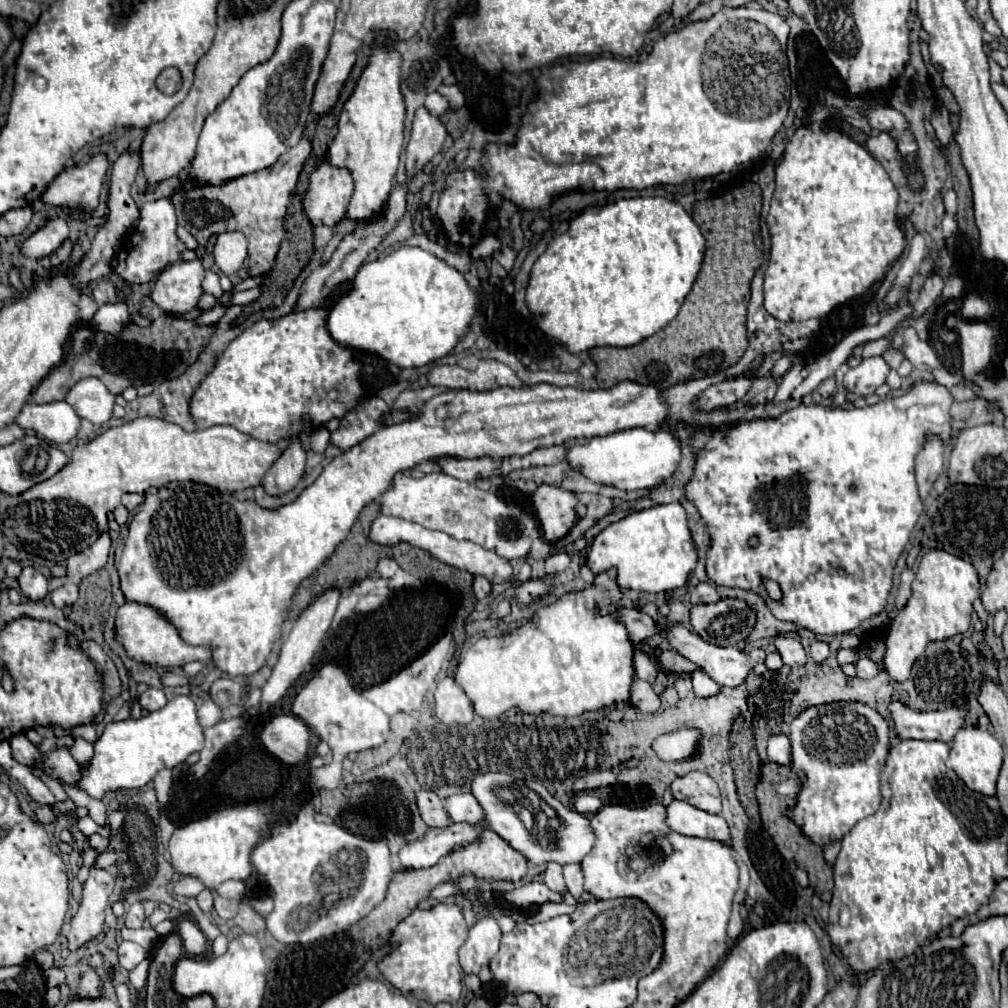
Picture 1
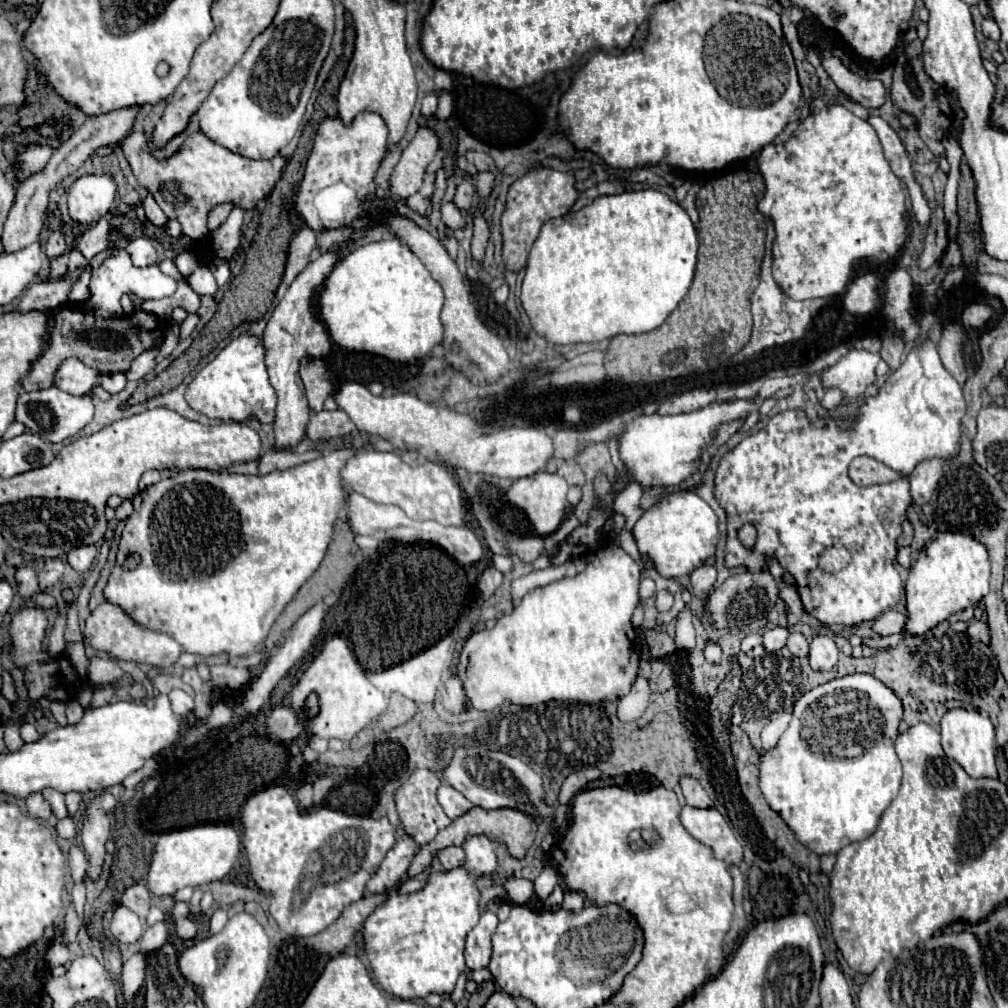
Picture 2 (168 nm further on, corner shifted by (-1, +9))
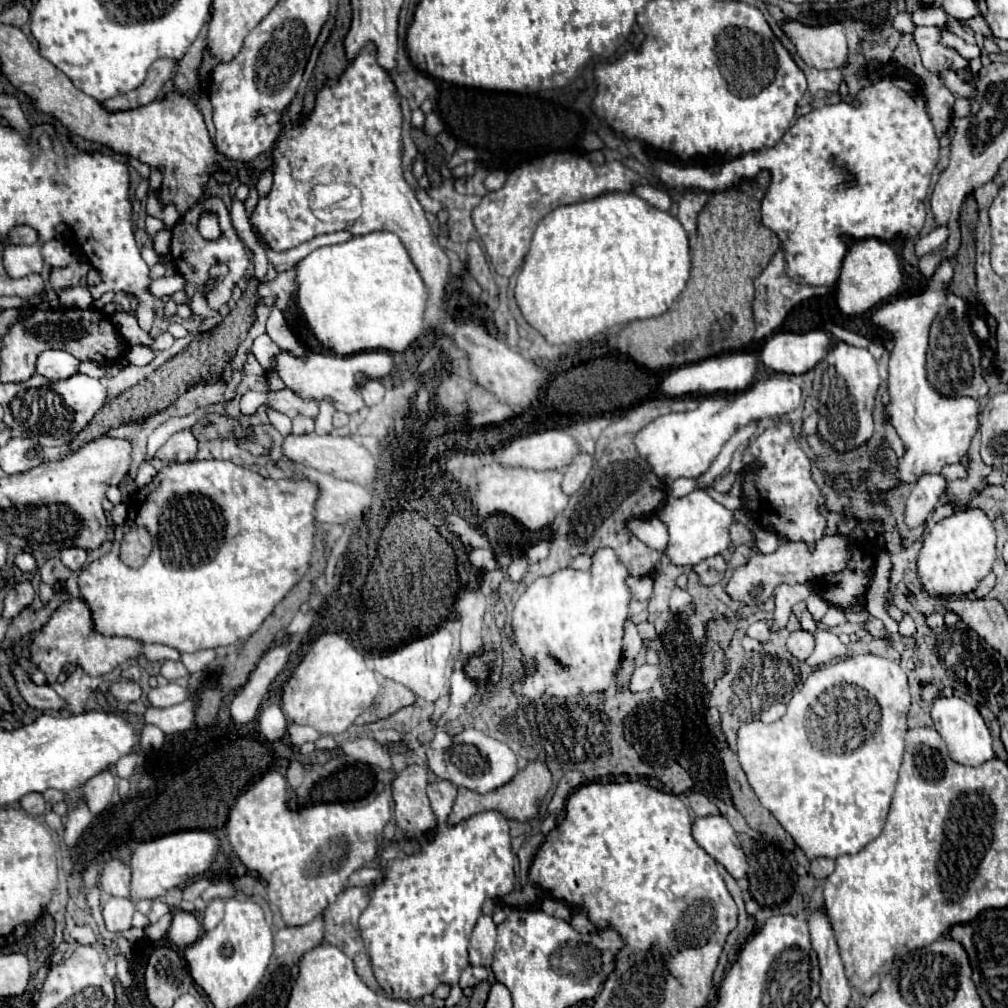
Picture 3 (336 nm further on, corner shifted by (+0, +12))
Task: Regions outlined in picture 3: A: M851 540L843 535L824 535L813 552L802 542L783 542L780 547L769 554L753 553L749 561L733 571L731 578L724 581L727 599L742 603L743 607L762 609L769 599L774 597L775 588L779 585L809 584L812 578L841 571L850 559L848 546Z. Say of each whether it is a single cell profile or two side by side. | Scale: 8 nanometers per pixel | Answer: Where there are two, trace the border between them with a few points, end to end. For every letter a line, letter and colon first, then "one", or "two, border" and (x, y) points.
A: one

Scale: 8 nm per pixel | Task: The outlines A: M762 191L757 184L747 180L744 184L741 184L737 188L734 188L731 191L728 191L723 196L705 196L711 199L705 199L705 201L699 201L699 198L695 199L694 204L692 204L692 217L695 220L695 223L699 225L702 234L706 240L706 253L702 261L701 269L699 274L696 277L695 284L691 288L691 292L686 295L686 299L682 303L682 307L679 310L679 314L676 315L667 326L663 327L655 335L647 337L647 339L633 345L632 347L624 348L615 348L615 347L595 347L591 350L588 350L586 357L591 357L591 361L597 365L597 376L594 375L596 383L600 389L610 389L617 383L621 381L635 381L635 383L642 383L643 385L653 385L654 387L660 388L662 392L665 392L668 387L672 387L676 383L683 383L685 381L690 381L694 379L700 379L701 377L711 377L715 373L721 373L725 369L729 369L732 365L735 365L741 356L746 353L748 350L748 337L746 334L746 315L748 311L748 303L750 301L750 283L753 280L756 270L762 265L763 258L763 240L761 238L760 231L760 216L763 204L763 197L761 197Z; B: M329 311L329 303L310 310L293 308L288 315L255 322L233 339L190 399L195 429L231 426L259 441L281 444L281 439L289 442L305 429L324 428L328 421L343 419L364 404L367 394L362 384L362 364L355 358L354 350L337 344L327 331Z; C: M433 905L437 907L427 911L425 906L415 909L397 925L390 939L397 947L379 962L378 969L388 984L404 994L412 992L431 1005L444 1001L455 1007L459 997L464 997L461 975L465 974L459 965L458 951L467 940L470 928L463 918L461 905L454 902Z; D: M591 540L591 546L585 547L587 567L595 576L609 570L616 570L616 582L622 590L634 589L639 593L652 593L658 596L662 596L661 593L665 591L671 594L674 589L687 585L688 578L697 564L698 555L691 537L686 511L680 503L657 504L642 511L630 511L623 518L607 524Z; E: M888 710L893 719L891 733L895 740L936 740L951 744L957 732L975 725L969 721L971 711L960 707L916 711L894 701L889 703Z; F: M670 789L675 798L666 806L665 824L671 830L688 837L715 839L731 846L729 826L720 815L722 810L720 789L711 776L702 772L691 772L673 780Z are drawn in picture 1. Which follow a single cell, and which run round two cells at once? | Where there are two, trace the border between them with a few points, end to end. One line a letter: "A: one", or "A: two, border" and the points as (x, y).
A: one
B: one
C: one
D: one
E: one
F: two, border (674, 799), (678, 798), (706, 812), (719, 814)

